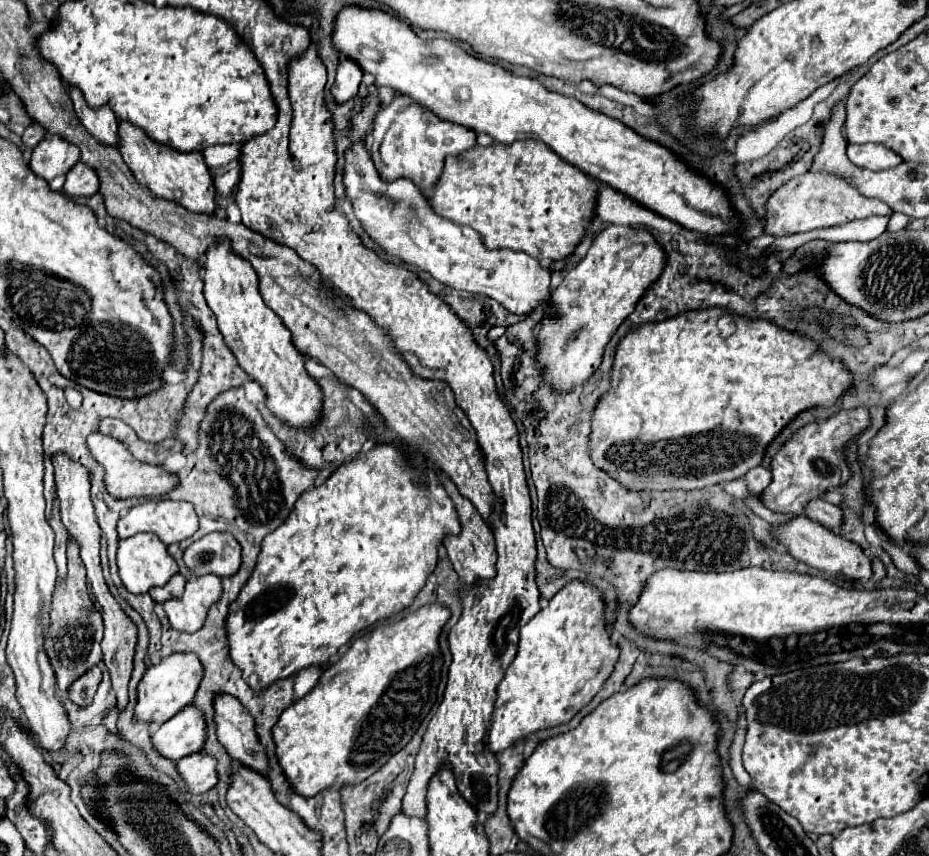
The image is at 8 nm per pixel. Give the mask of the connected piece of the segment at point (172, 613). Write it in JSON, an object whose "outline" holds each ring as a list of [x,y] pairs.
{"outline":[[[214,574],[192,578],[184,586],[184,594],[164,602],[164,612],[174,630],[196,632],[202,628],[208,608],[220,598],[222,584]]]}

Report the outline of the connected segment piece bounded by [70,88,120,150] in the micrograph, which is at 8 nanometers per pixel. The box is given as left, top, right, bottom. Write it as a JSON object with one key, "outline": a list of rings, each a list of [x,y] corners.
{"outline":[[[76,88],[70,90],[70,98],[74,102],[74,110],[76,110],[76,116],[80,118],[80,122],[84,124],[84,128],[104,146],[112,146],[116,150],[118,148],[118,120],[114,118],[114,112],[108,108],[108,106],[102,106],[102,108],[90,108],[82,96],[82,92],[78,92]]]}

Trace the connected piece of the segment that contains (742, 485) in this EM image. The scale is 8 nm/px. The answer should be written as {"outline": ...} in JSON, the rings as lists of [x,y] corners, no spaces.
{"outline":[[[738,478],[738,480],[732,480],[732,482],[726,482],[722,488],[724,488],[726,494],[730,494],[730,496],[734,496],[734,498],[744,498],[746,494],[752,496],[752,494],[746,490],[746,482],[744,482],[744,478]]]}

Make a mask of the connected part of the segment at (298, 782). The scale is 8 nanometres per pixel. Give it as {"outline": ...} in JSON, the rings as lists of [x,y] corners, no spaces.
{"outline":[[[426,604],[396,624],[366,632],[350,644],[338,662],[322,672],[318,684],[304,698],[296,700],[282,712],[272,728],[272,740],[276,744],[278,764],[296,794],[312,798],[326,788],[360,784],[406,746],[406,742],[414,736],[420,722],[436,702],[442,668],[438,634],[448,618],[450,610],[446,606]]]}

